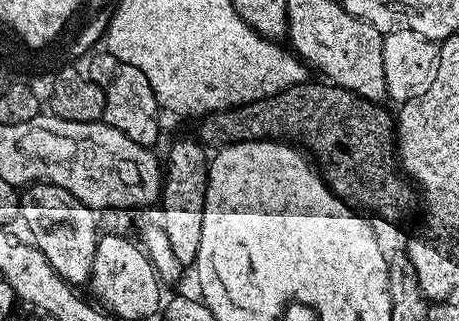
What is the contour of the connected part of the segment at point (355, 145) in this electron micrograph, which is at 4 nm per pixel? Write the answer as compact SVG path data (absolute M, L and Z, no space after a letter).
M310 79L261 101L206 116L200 140L209 147L224 147L235 141L292 143L307 151L325 184L342 201L357 207L366 205L385 221L411 216L413 208L418 208L419 193L399 168L394 114L388 113L384 104L358 97L342 85L321 81Z

